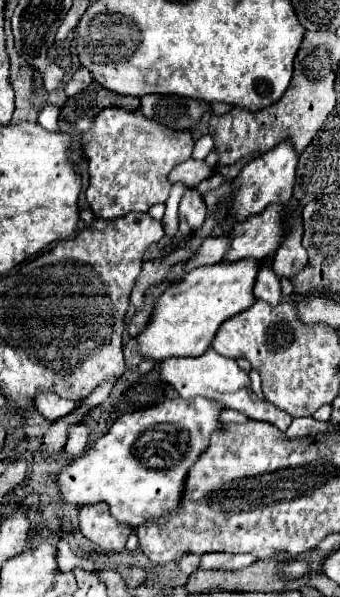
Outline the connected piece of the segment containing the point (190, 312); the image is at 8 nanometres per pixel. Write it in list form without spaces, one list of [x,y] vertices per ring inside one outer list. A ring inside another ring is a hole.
[[[243,258],[239,262],[219,262],[187,272],[181,282],[171,284],[157,300],[149,326],[137,338],[139,352],[157,362],[171,356],[201,356],[211,346],[219,326],[255,302],[253,286],[259,268],[259,260]]]

